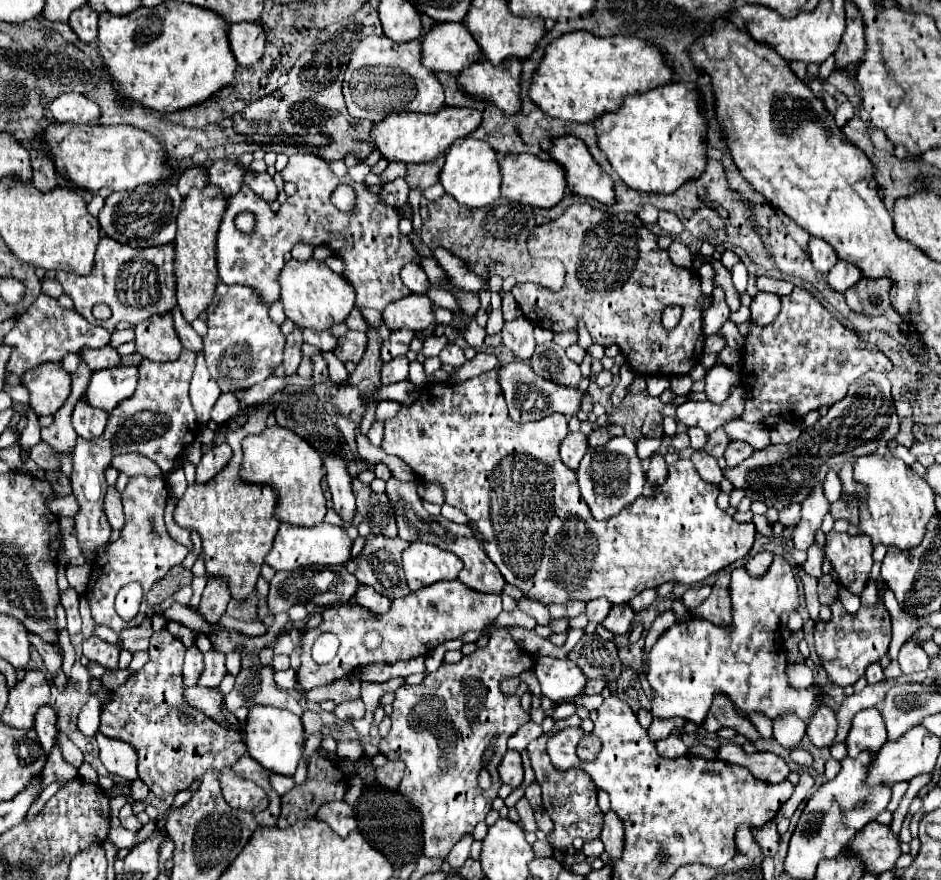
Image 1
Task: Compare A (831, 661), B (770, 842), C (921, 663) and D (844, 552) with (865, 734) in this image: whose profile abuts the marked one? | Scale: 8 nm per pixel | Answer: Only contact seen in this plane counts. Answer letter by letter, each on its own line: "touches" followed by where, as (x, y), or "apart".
A: apart
B: apart
C: apart
D: apart

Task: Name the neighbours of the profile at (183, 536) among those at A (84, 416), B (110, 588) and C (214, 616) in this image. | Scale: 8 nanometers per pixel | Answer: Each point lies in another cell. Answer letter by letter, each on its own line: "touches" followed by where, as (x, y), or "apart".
A: apart
B: touches (167, 529)
C: apart

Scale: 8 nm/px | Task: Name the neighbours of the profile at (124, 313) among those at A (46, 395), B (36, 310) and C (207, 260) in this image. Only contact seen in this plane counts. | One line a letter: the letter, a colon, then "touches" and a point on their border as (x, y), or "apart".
A: apart
B: touches (84, 317)
C: touches (174, 274)

